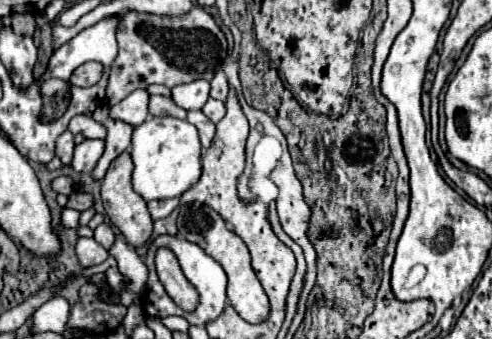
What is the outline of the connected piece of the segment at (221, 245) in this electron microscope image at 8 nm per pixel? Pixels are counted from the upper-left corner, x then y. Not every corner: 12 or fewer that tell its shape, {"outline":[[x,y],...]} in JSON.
{"outline":[[199,201],[179,207],[177,237],[225,269],[227,297],[263,323],[269,297],[245,241]]}

